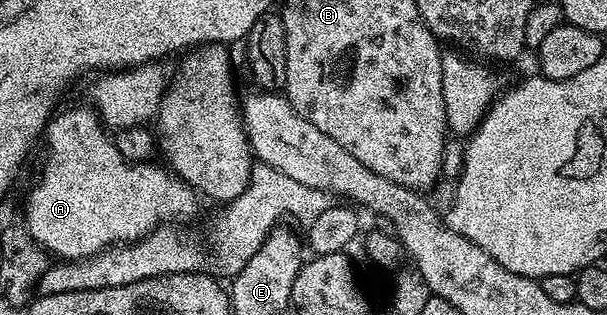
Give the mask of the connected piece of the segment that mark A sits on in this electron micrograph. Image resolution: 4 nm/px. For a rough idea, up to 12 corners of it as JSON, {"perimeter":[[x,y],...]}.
{"perimeter":[[91,105],[44,127],[28,235],[94,257],[195,212],[197,191],[122,157]]}

